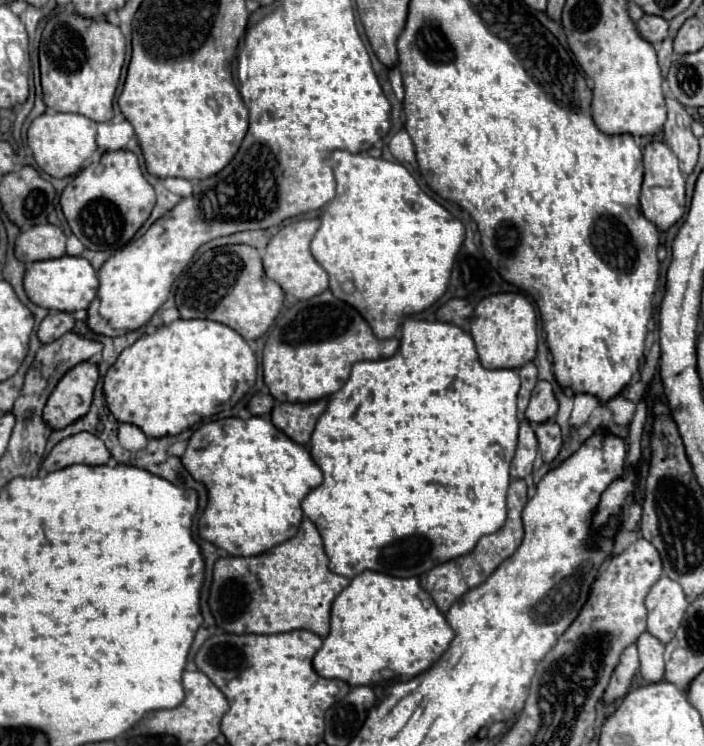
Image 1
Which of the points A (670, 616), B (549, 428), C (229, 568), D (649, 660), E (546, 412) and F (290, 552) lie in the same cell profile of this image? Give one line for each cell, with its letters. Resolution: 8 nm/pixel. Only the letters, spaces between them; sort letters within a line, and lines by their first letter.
A
B
C F
D
E

